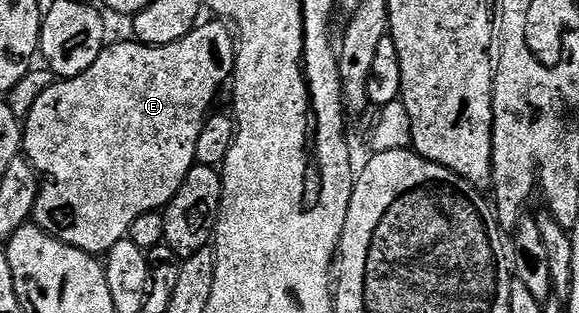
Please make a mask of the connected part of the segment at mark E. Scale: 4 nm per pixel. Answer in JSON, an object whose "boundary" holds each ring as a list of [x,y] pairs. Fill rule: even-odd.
{"boundary":[[[204,20],[194,29],[191,29],[189,35],[185,35],[168,45],[149,46],[134,39],[119,41],[116,45],[108,44],[97,61],[83,74],[67,80],[56,80],[54,82],[56,85],[49,86],[32,103],[27,117],[25,113],[22,152],[32,167],[35,168],[36,173],[41,175],[41,188],[38,197],[35,198],[34,224],[44,229],[49,236],[58,237],[67,245],[72,245],[92,255],[106,255],[115,243],[130,234],[133,223],[137,223],[137,219],[141,219],[141,215],[162,210],[173,199],[173,195],[179,190],[181,183],[197,163],[195,159],[197,135],[201,135],[201,127],[212,108],[210,105],[215,101],[215,92],[226,81],[228,84],[229,78],[235,71],[236,38],[233,36],[232,30],[222,20],[210,20]]]}

